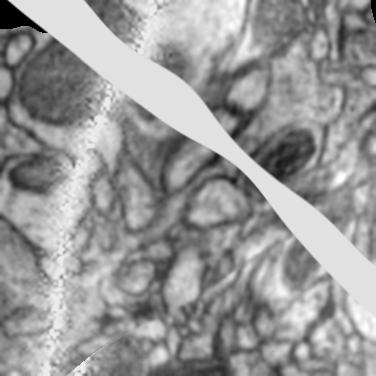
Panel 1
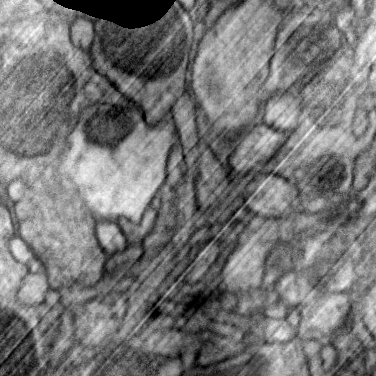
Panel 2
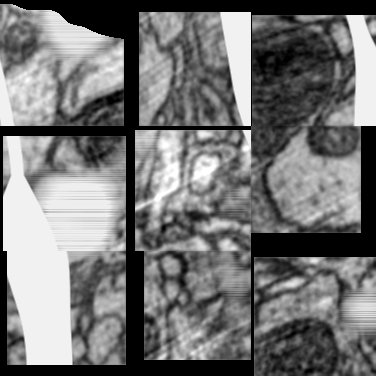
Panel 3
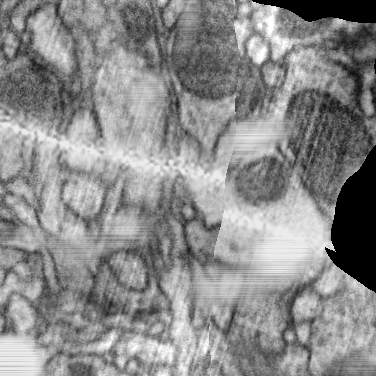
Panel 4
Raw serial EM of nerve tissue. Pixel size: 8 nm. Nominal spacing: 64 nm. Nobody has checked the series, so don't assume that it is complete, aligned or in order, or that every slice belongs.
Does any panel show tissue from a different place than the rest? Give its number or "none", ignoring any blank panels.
none

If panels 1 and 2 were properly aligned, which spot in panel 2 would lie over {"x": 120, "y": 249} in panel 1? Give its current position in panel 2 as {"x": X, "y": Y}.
{"x": 185, "y": 228}

